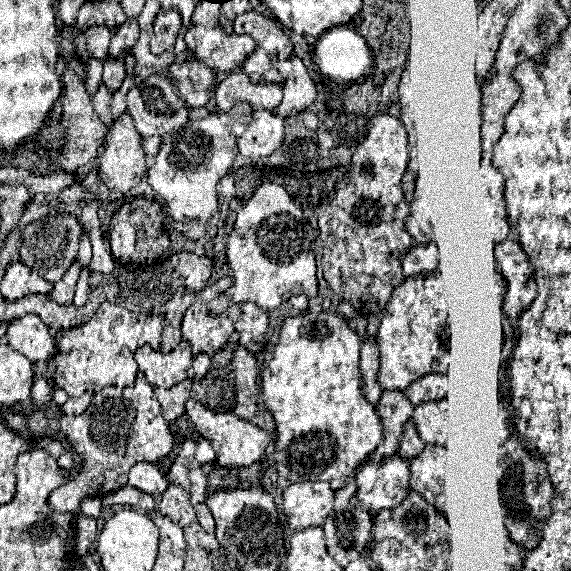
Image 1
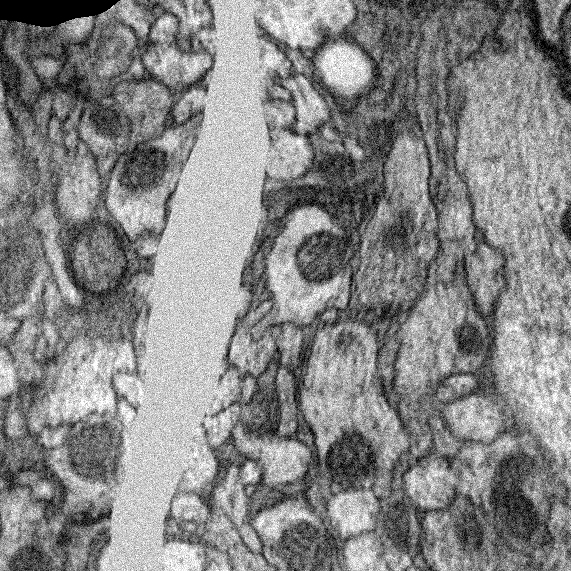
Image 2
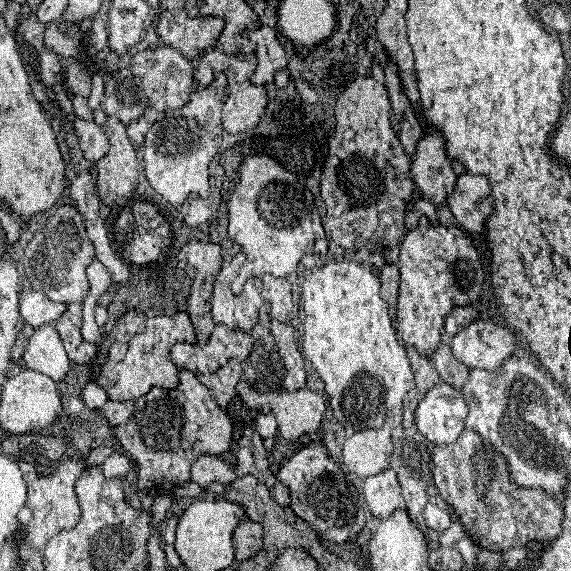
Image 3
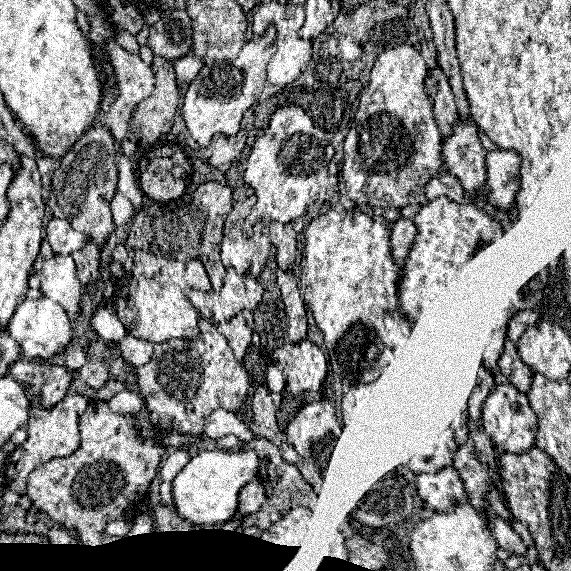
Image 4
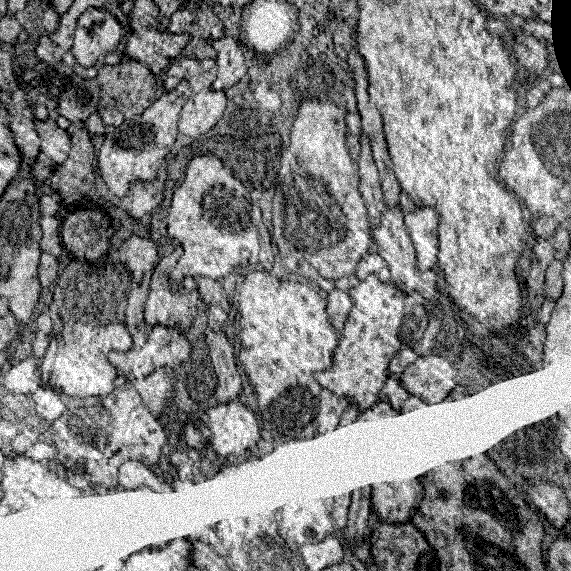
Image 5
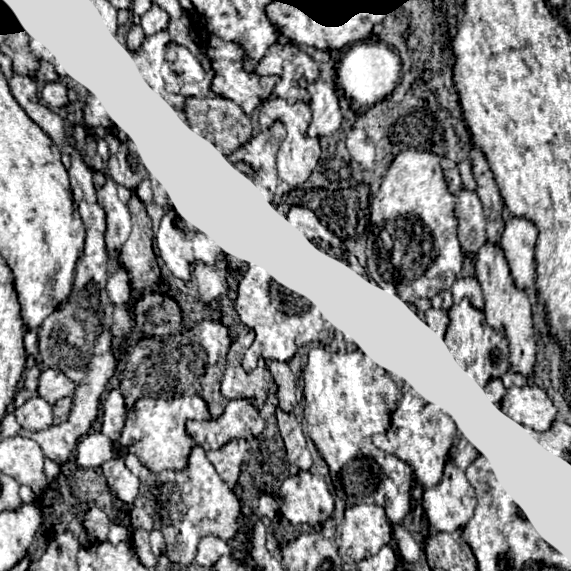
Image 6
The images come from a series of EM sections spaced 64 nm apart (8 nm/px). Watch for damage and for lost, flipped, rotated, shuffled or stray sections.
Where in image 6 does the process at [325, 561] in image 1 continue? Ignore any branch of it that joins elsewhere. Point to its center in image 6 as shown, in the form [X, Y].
[371, 569]

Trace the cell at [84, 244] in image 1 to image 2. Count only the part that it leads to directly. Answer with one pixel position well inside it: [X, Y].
[53, 302]

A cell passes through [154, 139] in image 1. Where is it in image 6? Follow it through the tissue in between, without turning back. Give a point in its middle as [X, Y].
[144, 191]

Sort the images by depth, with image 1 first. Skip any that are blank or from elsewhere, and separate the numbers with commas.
1, 2, 3, 4, 5, 6

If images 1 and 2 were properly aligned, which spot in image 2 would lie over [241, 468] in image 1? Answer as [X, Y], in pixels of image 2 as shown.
[284, 484]

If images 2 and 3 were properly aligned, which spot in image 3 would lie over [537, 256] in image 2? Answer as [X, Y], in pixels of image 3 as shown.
[524, 180]

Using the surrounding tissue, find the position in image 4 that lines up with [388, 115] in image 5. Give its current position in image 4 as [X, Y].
[469, 67]

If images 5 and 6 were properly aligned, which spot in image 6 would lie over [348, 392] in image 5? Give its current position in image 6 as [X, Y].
[413, 458]

